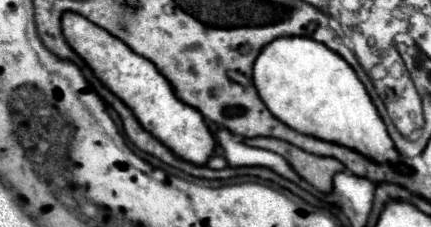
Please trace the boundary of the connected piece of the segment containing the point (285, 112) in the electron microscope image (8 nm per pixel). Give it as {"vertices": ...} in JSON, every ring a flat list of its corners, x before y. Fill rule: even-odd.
{"vertices":[[280,37,258,55,252,81,270,113,294,131,340,143,376,163,388,163,400,173,410,173,410,167,400,159,384,121,366,93,366,87,360,83,354,69,342,61,338,53,326,49,326,45,310,37]]}

